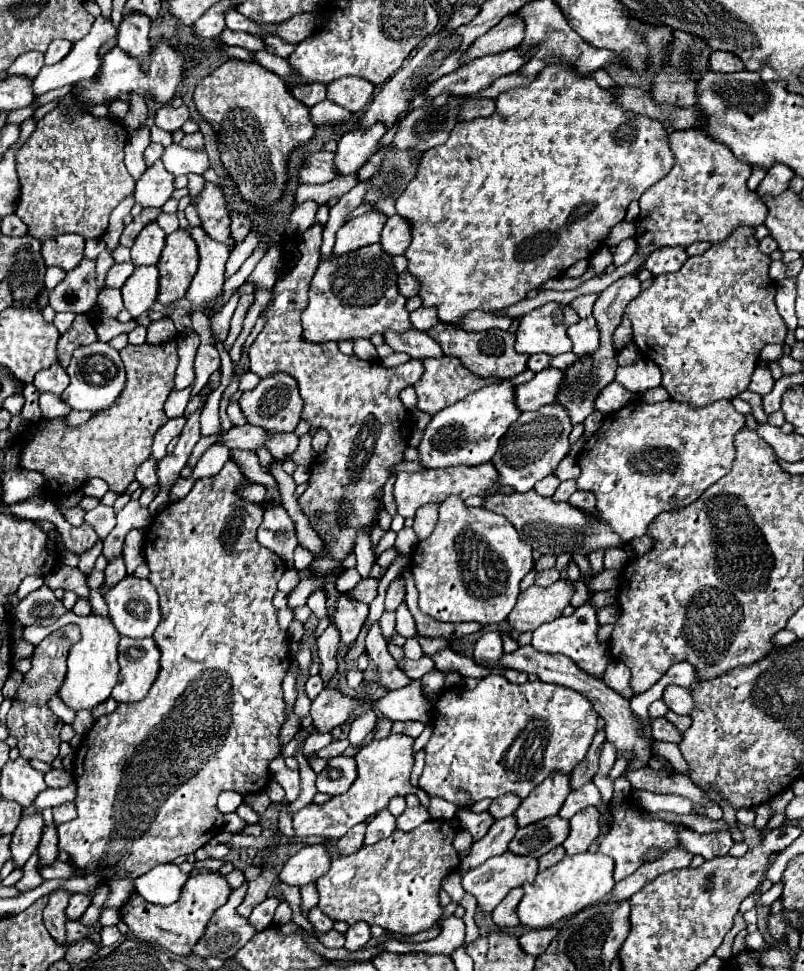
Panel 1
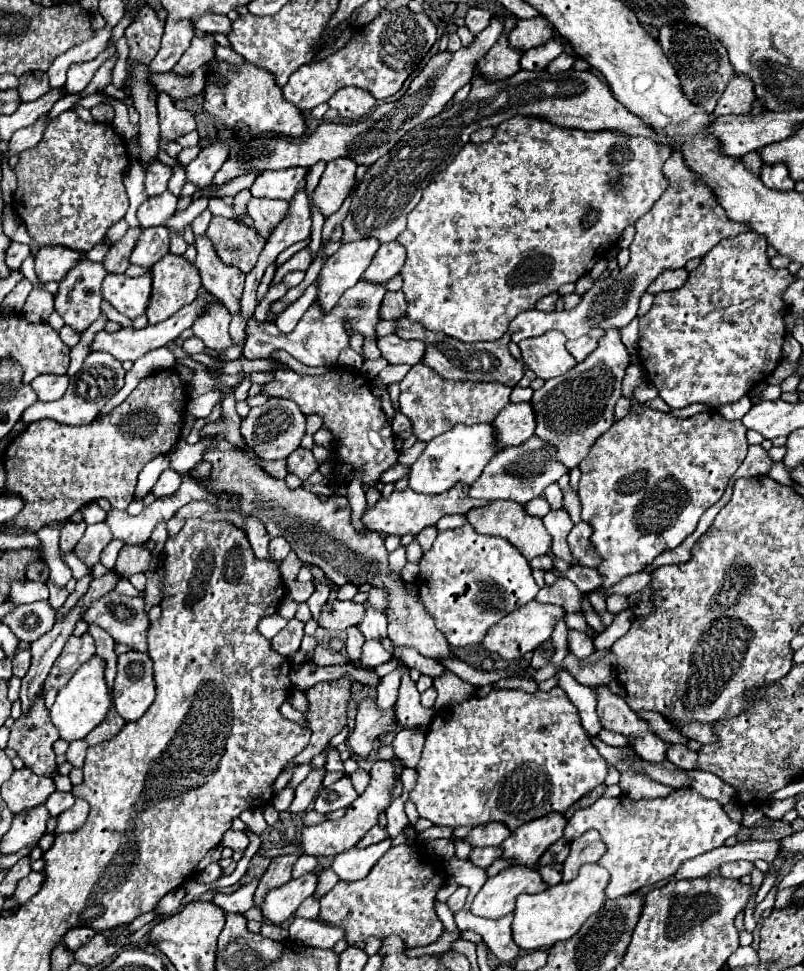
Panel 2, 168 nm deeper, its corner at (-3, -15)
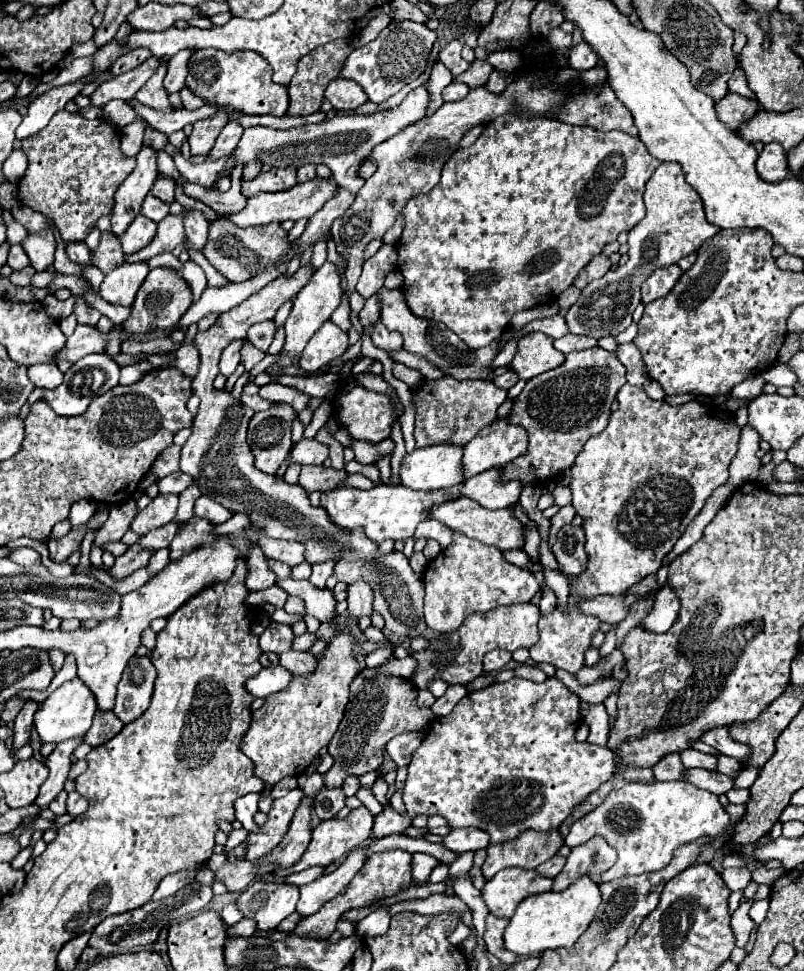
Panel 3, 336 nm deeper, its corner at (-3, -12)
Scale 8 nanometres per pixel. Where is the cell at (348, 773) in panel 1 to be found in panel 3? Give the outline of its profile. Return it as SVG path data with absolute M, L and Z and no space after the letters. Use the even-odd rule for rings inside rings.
M323 789L315 799L315 813L321 821L335 819L343 807L345 807L345 795L341 789Z

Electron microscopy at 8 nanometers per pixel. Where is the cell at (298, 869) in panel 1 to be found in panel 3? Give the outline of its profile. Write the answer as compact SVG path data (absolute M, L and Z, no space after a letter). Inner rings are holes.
M253 881L239 895L237 909L243 913L243 917L253 919L259 931L271 931L295 911L297 899L299 887L295 885Z

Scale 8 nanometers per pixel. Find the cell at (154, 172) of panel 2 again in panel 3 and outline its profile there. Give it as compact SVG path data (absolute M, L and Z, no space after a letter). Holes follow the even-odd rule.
M157 179L151 193L165 203L173 203L175 201L175 183L171 179Z

